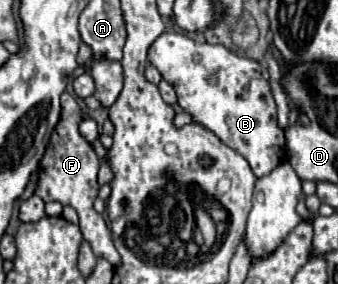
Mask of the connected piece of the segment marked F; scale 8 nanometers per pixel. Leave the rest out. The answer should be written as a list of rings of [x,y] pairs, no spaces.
[[[68,92],[62,94],[62,114],[60,114],[60,122],[56,124],[52,136],[50,136],[50,144],[46,148],[46,154],[40,162],[40,170],[38,170],[38,188],[34,190],[34,194],[38,194],[44,202],[60,202],[60,204],[70,204],[80,218],[80,230],[84,234],[84,238],[90,242],[94,256],[102,256],[106,258],[114,268],[120,266],[120,254],[112,244],[112,234],[104,222],[104,218],[94,210],[94,200],[98,196],[98,168],[100,168],[100,160],[92,148],[92,144],[80,134],[78,126],[82,120],[90,118],[88,114],[82,112],[82,108],[78,106],[76,98]]]

